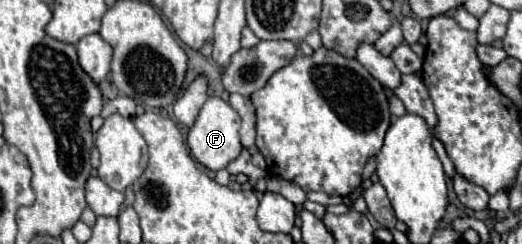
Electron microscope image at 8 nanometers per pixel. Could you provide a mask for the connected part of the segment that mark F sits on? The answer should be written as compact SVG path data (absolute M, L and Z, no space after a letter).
M209 98L199 116L197 116L197 122L195 126L189 130L189 148L191 148L191 154L209 170L217 172L221 168L225 168L231 160L235 160L239 154L241 154L241 142L239 142L239 126L241 126L241 118L239 114L221 98Z

